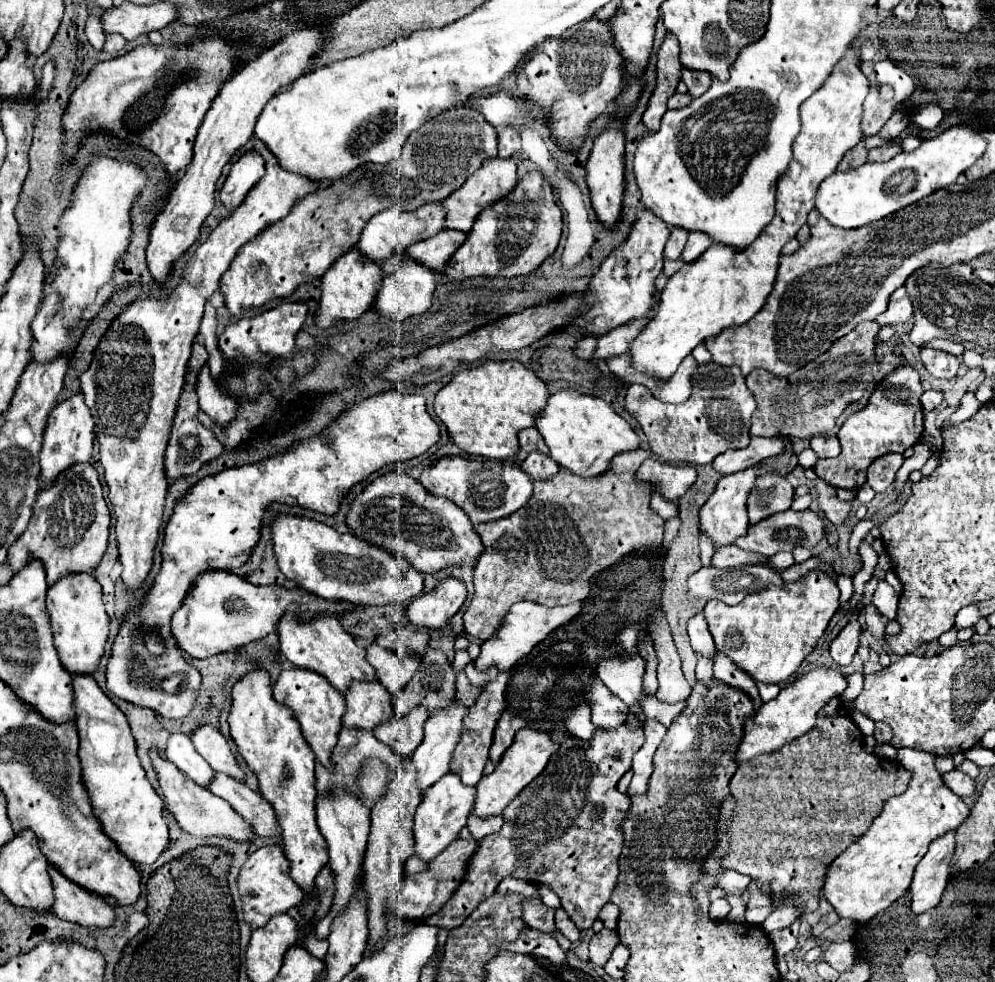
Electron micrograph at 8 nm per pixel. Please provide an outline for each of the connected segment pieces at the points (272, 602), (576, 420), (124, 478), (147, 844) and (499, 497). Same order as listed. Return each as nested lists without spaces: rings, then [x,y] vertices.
[[[211,570],[197,578],[195,586],[189,590],[183,606],[175,612],[171,620],[171,630],[179,648],[191,658],[209,658],[221,652],[229,652],[241,648],[249,642],[261,640],[269,634],[277,632],[279,620],[285,612],[293,612],[301,622],[307,622],[315,614],[345,614],[355,604],[351,602],[331,602],[323,600],[311,592],[301,588],[287,590],[283,586],[255,586],[245,578],[235,576],[233,572]]]
[[[561,390],[549,396],[547,408],[537,418],[537,430],[545,438],[551,458],[583,478],[601,476],[609,470],[613,456],[641,448],[641,438],[631,424],[623,420],[603,398],[579,394],[575,390]]]
[[[261,142],[251,148],[265,158],[265,176],[247,194],[245,202],[233,210],[231,218],[223,220],[207,242],[197,248],[187,262],[181,284],[167,300],[139,298],[121,312],[101,338],[93,364],[81,376],[85,404],[95,422],[95,436],[101,442],[101,466],[105,468],[109,500],[115,512],[115,540],[123,566],[121,580],[129,592],[143,586],[153,566],[153,548],[163,524],[167,494],[163,458],[205,302],[219,288],[219,280],[237,250],[265,226],[287,216],[295,200],[317,190],[315,182],[275,166],[275,158],[263,150]]]
[[[75,676],[75,724],[79,732],[81,782],[91,800],[91,808],[123,856],[141,866],[151,866],[169,846],[169,830],[163,818],[163,800],[149,786],[143,766],[135,752],[135,738],[121,710],[97,686],[93,678]]]
[[[445,456],[435,466],[429,466],[421,474],[421,484],[435,496],[449,498],[461,510],[465,510],[473,524],[505,518],[519,510],[533,494],[531,480],[517,464],[511,462],[477,462],[459,456]]]

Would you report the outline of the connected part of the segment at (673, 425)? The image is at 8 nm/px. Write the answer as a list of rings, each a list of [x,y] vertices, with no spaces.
[[[721,366],[721,372],[699,368],[693,380],[693,394],[683,404],[667,404],[651,396],[641,384],[631,384],[625,396],[625,410],[641,424],[651,452],[665,462],[711,464],[729,448],[745,448],[751,440],[749,426],[755,400],[745,386],[737,366]]]

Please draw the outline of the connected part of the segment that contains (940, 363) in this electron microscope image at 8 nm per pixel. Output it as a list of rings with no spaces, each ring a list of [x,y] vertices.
[[[923,348],[921,352],[923,358],[923,366],[929,370],[929,374],[933,374],[935,378],[953,378],[959,370],[959,358],[951,356],[943,350],[931,350],[931,348]]]

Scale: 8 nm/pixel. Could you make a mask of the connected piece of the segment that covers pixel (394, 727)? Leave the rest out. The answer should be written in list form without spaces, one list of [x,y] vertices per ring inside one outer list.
[[[417,706],[405,720],[397,720],[395,716],[387,726],[379,726],[373,730],[375,738],[387,746],[391,746],[401,758],[411,756],[415,748],[423,742],[423,724],[427,720],[427,710]]]

